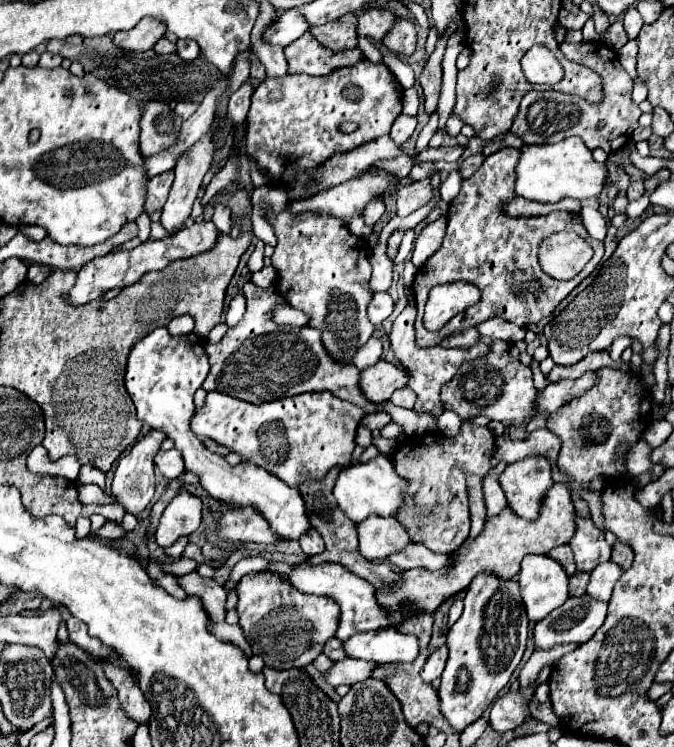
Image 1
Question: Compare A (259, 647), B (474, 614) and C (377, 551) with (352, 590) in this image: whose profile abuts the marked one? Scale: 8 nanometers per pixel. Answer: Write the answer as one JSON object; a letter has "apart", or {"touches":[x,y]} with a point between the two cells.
{"A":{"touches":[309,593]},"B":"apart","C":"apart"}

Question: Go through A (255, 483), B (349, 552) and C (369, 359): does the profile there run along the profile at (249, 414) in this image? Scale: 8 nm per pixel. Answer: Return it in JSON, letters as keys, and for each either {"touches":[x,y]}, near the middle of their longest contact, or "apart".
{"A":{"touches":[270,473]},"B":{"touches":[321,477]},"C":"apart"}

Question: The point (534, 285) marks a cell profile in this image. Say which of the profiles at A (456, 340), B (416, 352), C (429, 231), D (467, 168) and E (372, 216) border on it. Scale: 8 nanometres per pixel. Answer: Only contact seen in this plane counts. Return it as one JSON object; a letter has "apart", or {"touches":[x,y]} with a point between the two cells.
{"A":{"touches":[454,332]},"B":{"touches":[415,333]},"C":{"touches":[439,245]},"D":{"touches":[476,170]},"E":"apart"}

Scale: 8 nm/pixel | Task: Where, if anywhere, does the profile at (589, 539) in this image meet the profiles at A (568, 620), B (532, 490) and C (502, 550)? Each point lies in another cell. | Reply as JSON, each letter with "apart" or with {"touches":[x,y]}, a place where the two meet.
{"A":"apart","B":"apart","C":{"touches":[574,528]}}

